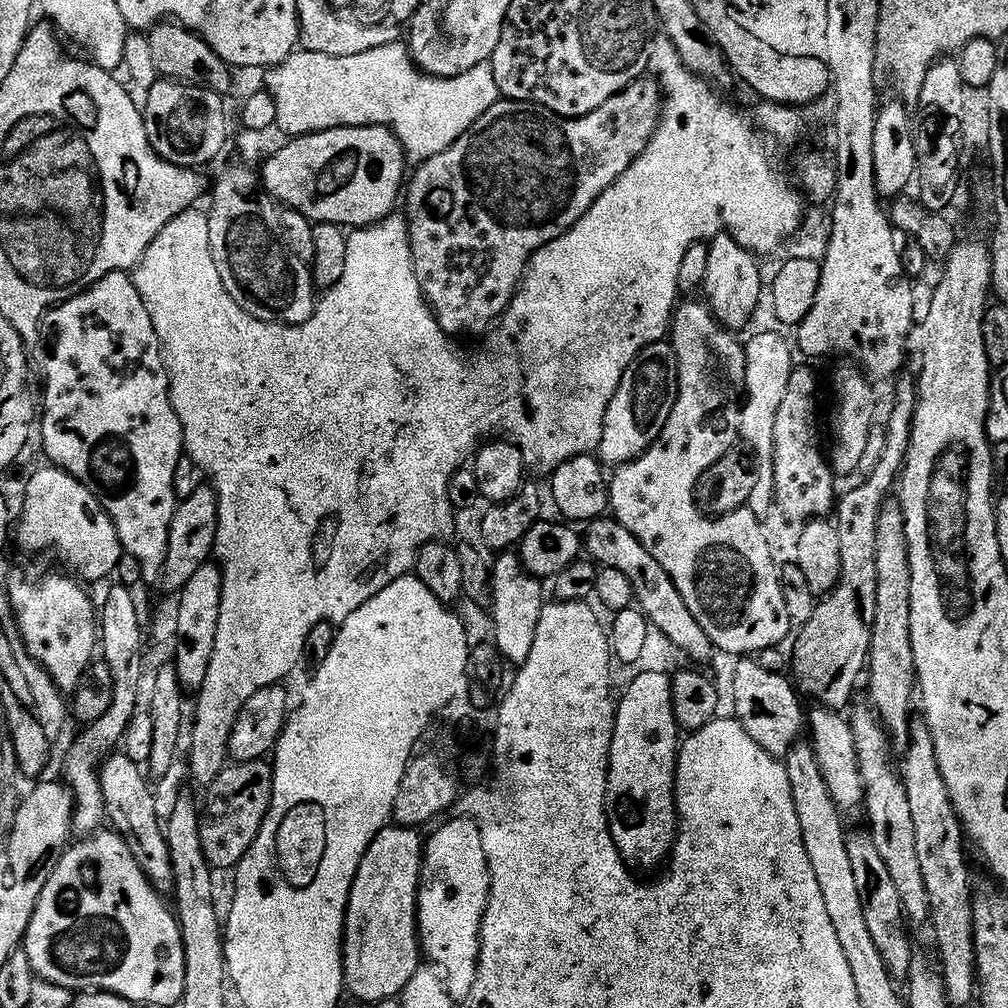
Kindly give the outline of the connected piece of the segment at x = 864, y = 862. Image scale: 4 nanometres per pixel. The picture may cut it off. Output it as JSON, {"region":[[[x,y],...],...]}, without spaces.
{"region":[[[863,831],[848,836],[848,849],[850,866],[854,869],[854,879],[858,882],[858,894],[866,910],[866,927],[870,929],[870,938],[874,938],[874,946],[878,946],[878,954],[882,954],[882,962],[886,962],[893,981],[904,982],[910,974],[914,947],[912,948],[912,940],[908,937],[909,925],[906,923],[902,898],[898,898],[894,878],[890,878],[890,870],[886,868],[886,862],[882,862],[878,846],[874,846],[871,831]]]}

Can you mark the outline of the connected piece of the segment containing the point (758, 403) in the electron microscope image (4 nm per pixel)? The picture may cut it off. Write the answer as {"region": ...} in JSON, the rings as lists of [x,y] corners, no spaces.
{"region":[[[762,332],[747,341],[747,390],[746,417],[740,426],[740,437],[762,456],[771,457],[775,453],[775,427],[782,402],[786,398],[792,371],[796,361],[787,340],[776,332]]]}

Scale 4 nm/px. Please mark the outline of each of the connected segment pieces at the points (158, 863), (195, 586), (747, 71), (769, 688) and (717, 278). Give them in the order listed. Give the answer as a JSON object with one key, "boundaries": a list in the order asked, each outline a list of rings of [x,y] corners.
{"boundaries":[[[[113,754],[104,761],[100,770],[102,794],[107,819],[111,827],[124,837],[132,848],[136,860],[142,866],[148,880],[155,885],[157,892],[168,894],[176,887],[174,862],[170,856],[168,834],[162,823],[162,812],[156,805],[156,796],[148,785],[149,777],[144,777],[145,769],[135,764],[126,754]]],[[[219,563],[203,564],[190,578],[190,582],[179,595],[180,615],[178,634],[180,647],[177,650],[175,665],[181,684],[188,690],[199,690],[206,682],[210,670],[210,658],[214,654],[214,642],[218,634],[218,618],[222,606],[224,590],[224,574],[220,571]]],[[[732,24],[732,52],[727,57],[731,71],[739,79],[741,76],[758,95],[764,96],[760,98],[774,104],[805,106],[826,95],[828,88],[830,92],[834,77],[826,62],[809,56],[796,56],[796,52],[784,52],[784,48],[776,48],[776,44],[760,40],[760,36],[752,40],[748,34],[752,32],[744,32],[740,24]]],[[[744,658],[737,666],[737,678],[734,679],[736,719],[762,750],[777,758],[787,757],[788,753],[801,743],[806,732],[806,708],[800,705],[801,697],[787,675],[764,670],[759,659]]],[[[721,234],[711,241],[710,267],[706,270],[707,303],[717,320],[729,330],[744,328],[752,320],[760,304],[760,264],[757,253],[743,248],[735,238]]]]}

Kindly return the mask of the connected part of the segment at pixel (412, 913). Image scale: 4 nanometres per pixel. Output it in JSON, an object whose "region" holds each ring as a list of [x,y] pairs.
{"region":[[[389,826],[383,828],[374,838],[374,842],[366,850],[362,862],[358,866],[358,874],[354,878],[354,886],[350,890],[348,911],[344,914],[344,982],[349,993],[353,992],[360,1000],[365,1000],[365,1005],[372,1005],[379,1000],[390,1000],[399,997],[404,987],[414,978],[414,974],[421,971],[422,949],[420,946],[420,925],[418,923],[418,893],[420,891],[420,871],[424,868],[425,841],[420,840],[421,833],[415,828],[403,826]]]}

